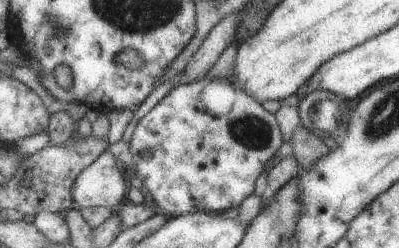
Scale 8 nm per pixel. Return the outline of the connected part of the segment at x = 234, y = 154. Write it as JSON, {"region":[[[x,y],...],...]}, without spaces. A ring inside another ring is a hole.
{"region":[[[227,77],[201,79],[177,85],[140,119],[129,143],[134,158],[131,173],[133,178],[142,180],[165,215],[175,217],[199,211],[223,214],[228,208],[238,207],[255,192],[257,178],[284,141],[276,116],[247,91],[237,88]],[[143,150],[153,156],[143,160]]]}

